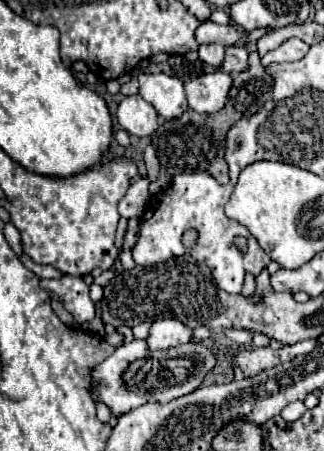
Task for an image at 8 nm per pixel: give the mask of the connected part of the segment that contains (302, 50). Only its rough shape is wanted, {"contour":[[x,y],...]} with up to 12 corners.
{"contour":[[298,37],[262,57],[264,65],[298,61],[308,53],[308,45]]}

